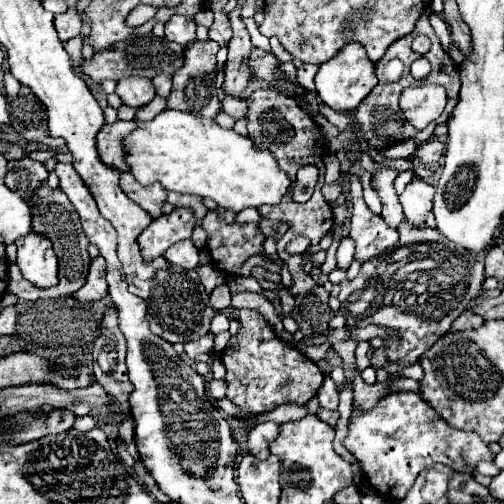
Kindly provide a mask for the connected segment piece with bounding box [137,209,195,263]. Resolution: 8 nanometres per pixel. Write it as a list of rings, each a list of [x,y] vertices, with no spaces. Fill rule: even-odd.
[[[175,209],[169,215],[161,215],[137,237],[143,259],[149,263],[155,257],[161,257],[173,243],[189,239],[193,227],[195,219],[191,209]]]

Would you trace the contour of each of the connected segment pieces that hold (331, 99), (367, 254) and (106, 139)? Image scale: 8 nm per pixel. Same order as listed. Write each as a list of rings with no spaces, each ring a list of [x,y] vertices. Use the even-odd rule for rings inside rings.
[[[351,43],[351,45],[343,47],[343,51],[339,51],[339,55],[335,55],[335,59],[329,59],[327,63],[323,63],[315,75],[315,87],[317,87],[319,97],[333,111],[339,111],[339,113],[355,111],[375,85],[377,85],[377,77],[375,77],[373,63],[367,59],[367,55],[365,55],[363,47],[359,47],[359,43]]]
[[[349,173],[349,201],[353,207],[349,237],[355,241],[355,257],[359,261],[369,261],[399,241],[399,231],[365,205],[361,179],[353,173]]]
[[[115,121],[113,125],[103,125],[97,133],[97,151],[99,159],[117,171],[129,171],[123,161],[123,145],[121,139],[135,129],[135,121]]]

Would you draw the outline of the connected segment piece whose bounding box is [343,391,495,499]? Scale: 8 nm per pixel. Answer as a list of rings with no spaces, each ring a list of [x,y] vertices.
[[[409,391],[387,395],[369,411],[355,411],[349,417],[349,433],[343,447],[361,463],[367,481],[385,499],[401,499],[407,495],[419,471],[435,463],[473,473],[481,459],[495,459],[495,453],[479,439],[479,435],[443,423],[417,393]]]

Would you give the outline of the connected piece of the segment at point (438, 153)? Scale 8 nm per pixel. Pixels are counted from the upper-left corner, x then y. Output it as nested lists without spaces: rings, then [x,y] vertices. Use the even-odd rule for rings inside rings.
[[[433,139],[433,141],[427,141],[427,143],[419,145],[419,155],[417,157],[425,165],[435,165],[443,157],[443,153],[445,153],[445,143],[439,141],[439,139]]]

